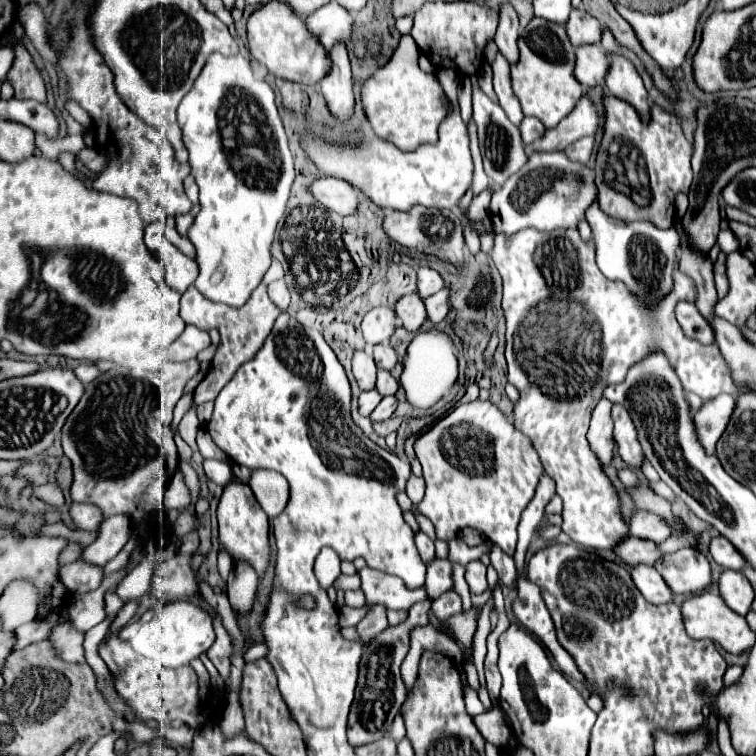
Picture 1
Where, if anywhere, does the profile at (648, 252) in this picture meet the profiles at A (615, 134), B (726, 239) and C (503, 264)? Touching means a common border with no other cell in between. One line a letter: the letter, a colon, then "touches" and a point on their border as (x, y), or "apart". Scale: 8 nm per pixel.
A: touches (630, 221)
B: apart
C: touches (625, 284)

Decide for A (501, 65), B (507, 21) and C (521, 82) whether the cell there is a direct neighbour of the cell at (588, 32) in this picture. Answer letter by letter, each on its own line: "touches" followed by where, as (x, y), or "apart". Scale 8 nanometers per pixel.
A: apart
B: apart
C: touches (568, 36)

